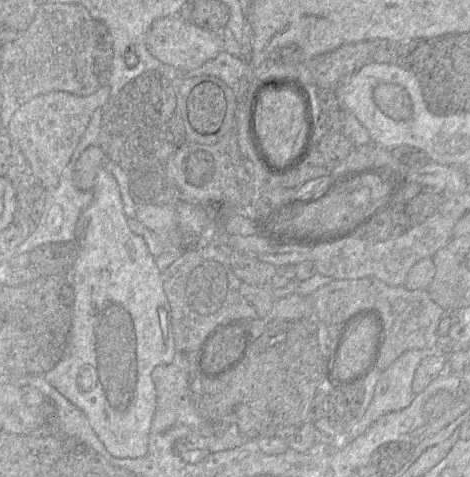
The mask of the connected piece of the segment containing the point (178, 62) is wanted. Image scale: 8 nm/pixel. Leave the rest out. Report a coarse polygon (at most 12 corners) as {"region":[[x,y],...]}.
{"region":[[159,18],[146,46],[163,65],[193,70],[224,51],[221,32]]}

